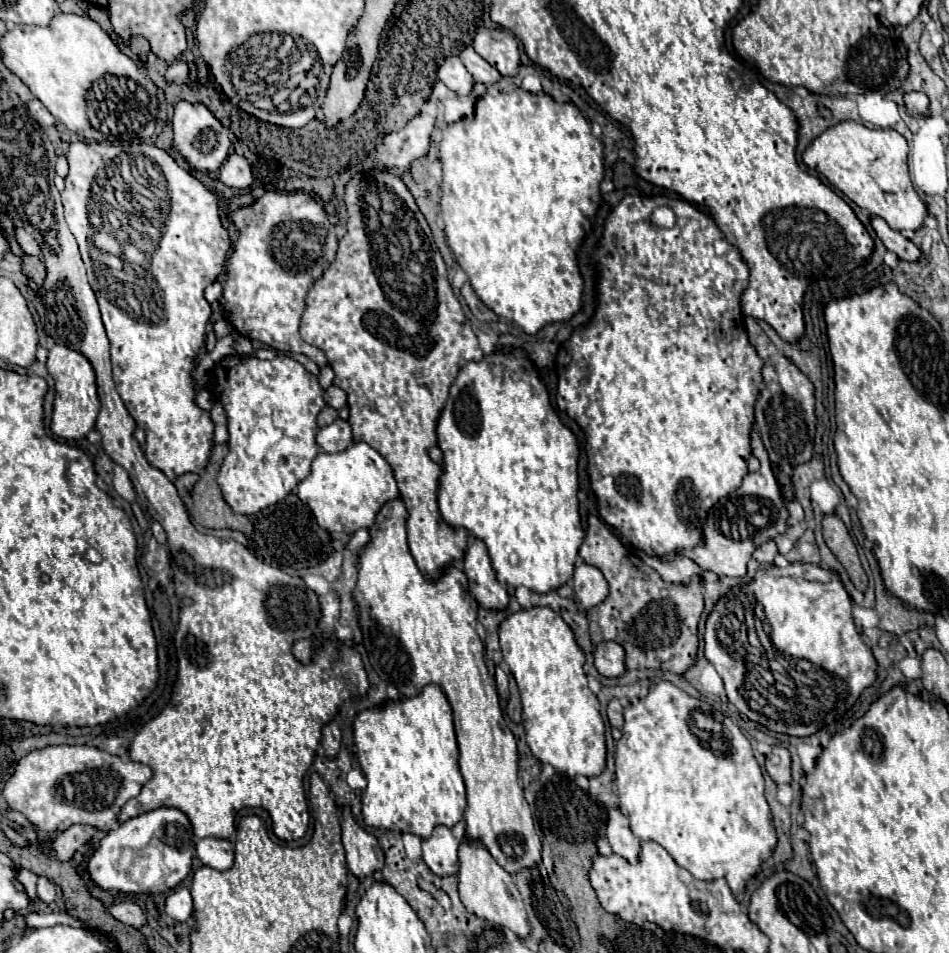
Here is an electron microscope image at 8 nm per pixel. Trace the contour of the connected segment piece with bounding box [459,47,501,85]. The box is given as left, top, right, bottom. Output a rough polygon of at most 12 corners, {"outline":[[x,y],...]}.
{"outline":[[473,47],[459,57],[477,83],[491,85],[501,73]]}

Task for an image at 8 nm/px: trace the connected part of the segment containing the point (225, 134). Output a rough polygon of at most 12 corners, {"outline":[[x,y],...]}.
{"outline":[[179,101],[175,145],[197,171],[229,153],[225,129],[205,105]]}

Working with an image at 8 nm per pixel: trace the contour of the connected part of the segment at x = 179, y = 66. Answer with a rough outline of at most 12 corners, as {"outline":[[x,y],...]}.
{"outline":[[173,61],[165,79],[183,83],[189,75],[187,61]]}

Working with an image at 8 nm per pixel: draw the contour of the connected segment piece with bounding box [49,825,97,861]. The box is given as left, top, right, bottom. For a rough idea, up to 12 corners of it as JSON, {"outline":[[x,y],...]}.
{"outline":[[73,825],[49,847],[57,861],[71,861],[97,829]]}

